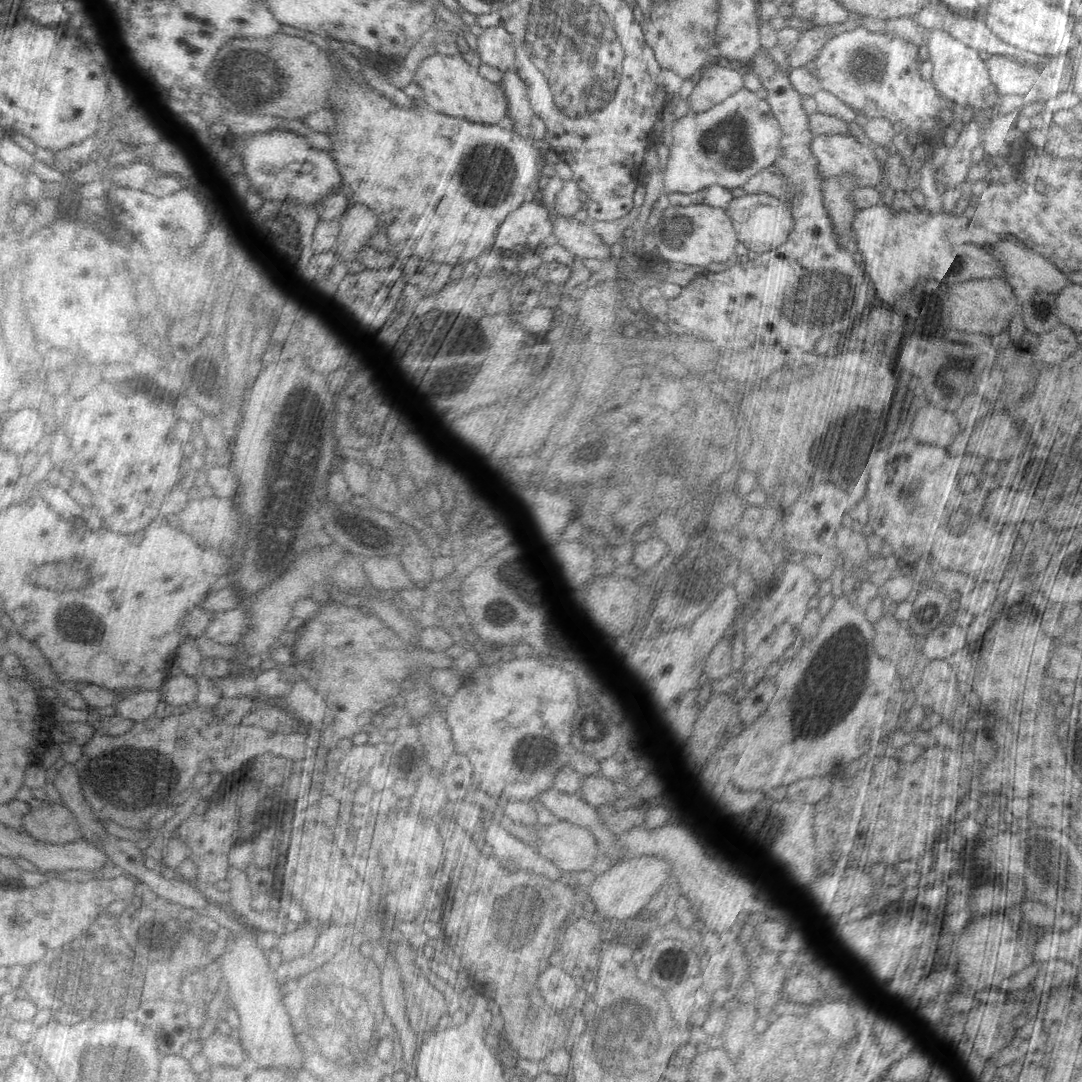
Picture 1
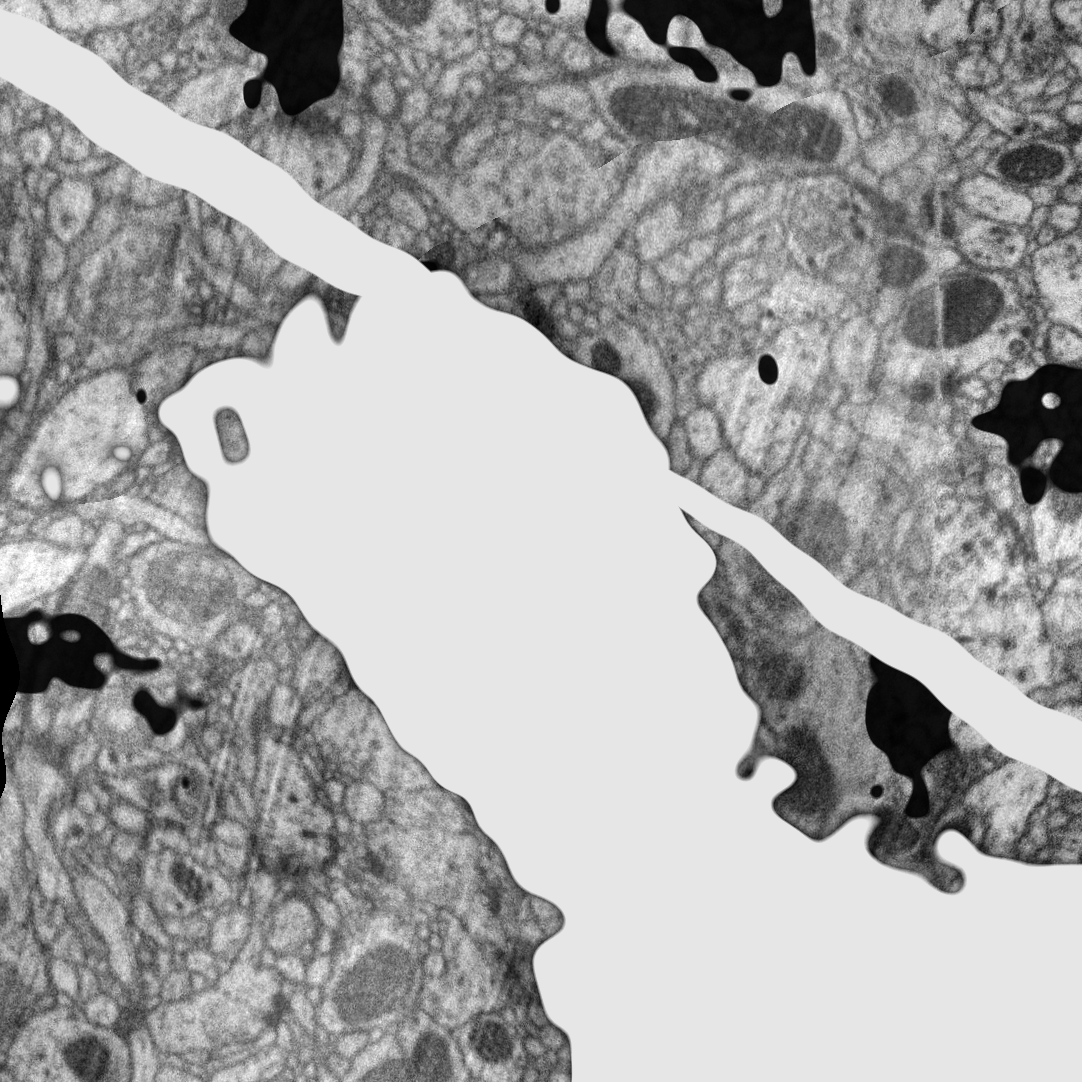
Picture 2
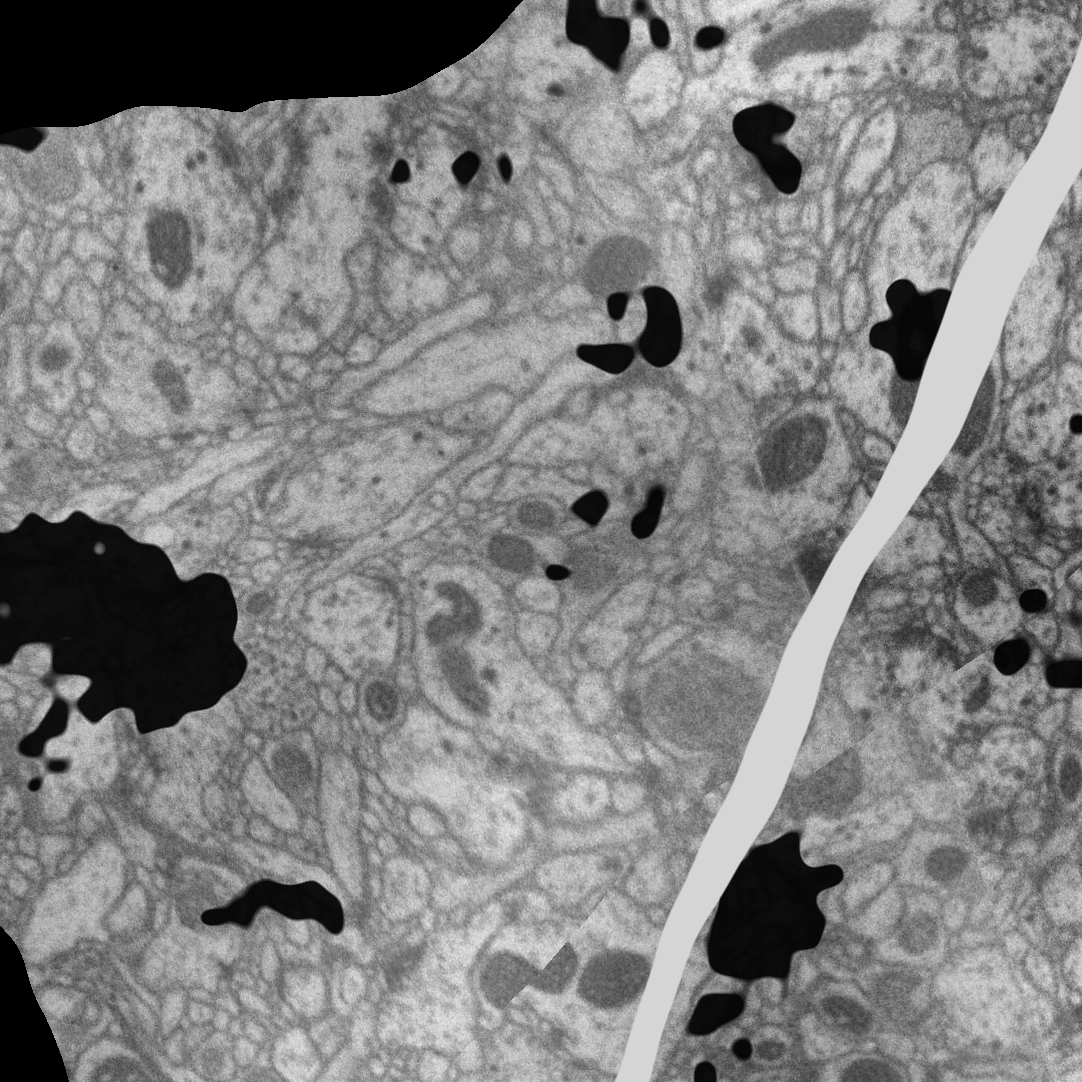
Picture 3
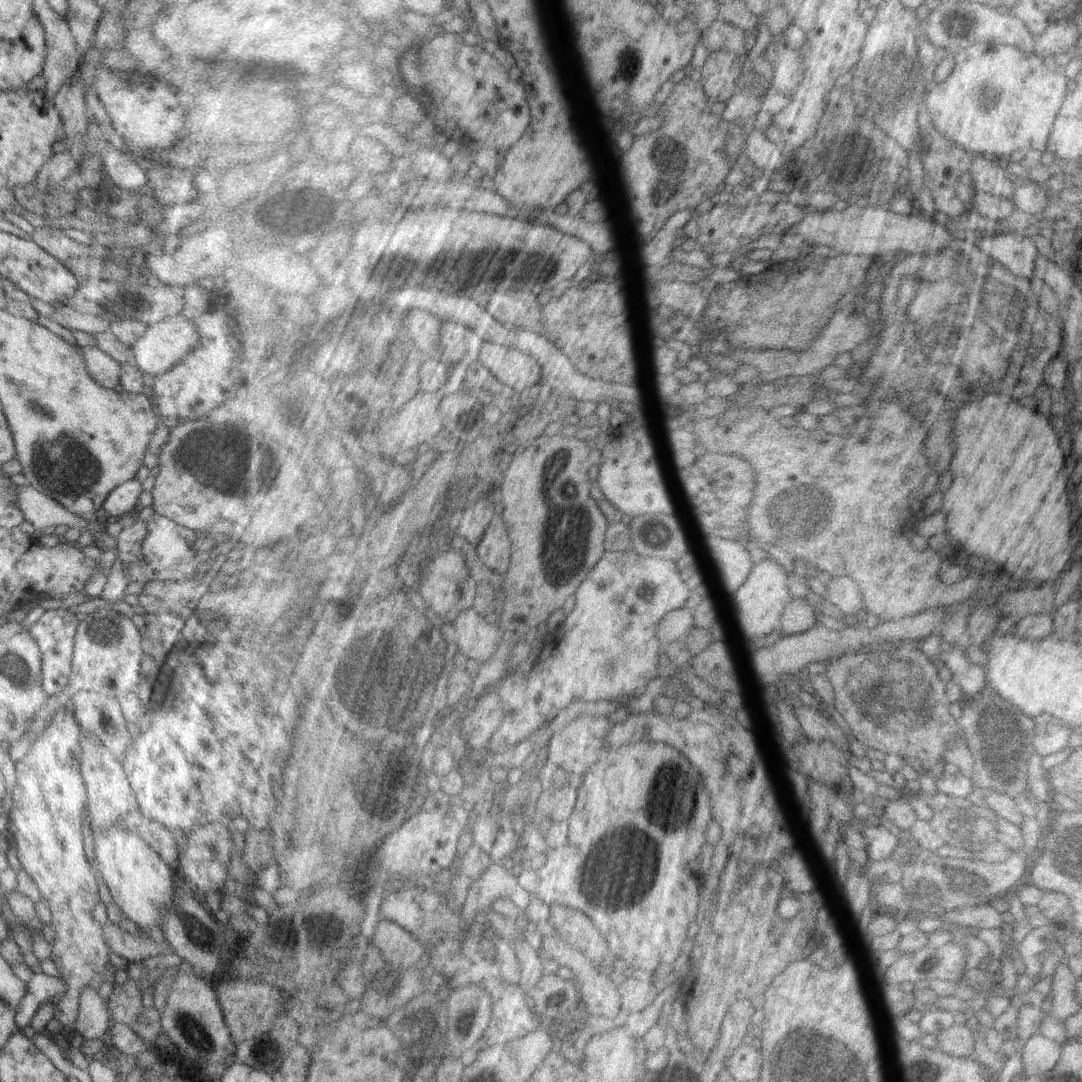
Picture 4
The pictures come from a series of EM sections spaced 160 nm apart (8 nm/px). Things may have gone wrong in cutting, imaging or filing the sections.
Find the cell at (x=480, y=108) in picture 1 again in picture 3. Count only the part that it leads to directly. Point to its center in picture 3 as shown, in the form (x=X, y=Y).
(x=1037, y=297)

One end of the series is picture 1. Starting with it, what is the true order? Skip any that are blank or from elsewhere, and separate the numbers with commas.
1, 2, 4, 3

